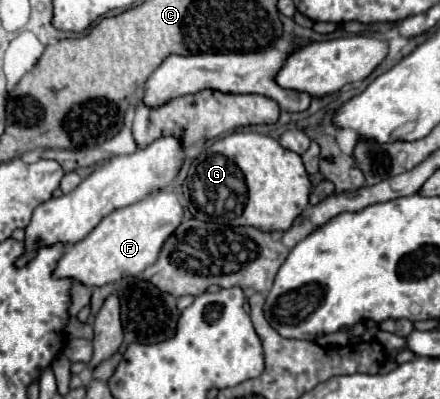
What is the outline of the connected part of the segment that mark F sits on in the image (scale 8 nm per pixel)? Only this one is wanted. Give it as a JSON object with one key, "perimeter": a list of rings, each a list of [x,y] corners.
{"perimeter":[[[159,191],[129,207],[121,207],[107,215],[81,243],[65,249],[53,277],[75,279],[85,287],[103,287],[107,283],[119,283],[123,277],[137,277],[155,263],[163,241],[177,229],[181,217],[183,209],[173,191]]]}

